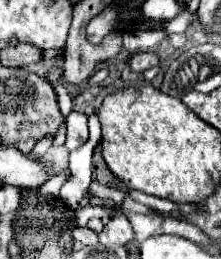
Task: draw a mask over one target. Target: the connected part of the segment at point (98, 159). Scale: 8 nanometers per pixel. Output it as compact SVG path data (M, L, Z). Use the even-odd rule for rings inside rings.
M100 146L94 150L94 158L92 158L92 178L98 180L98 182L104 184L104 186L110 186L110 188L118 188L118 190L122 190L122 192L128 192L128 188L126 188L126 186L108 170L108 166L104 164Z

